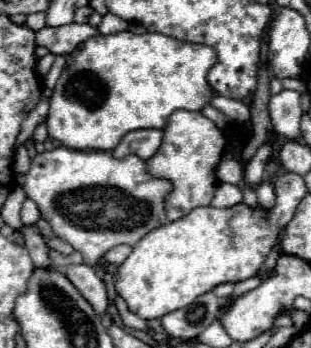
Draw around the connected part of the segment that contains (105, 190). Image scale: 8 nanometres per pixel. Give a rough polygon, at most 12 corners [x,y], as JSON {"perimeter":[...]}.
{"perimeter":[[58,146],[24,174],[90,268],[164,224],[138,156]]}

